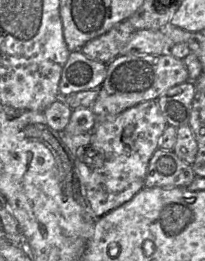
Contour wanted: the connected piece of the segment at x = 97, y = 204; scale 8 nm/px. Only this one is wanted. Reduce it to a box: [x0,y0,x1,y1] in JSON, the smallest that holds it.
[75,100,167,217]

